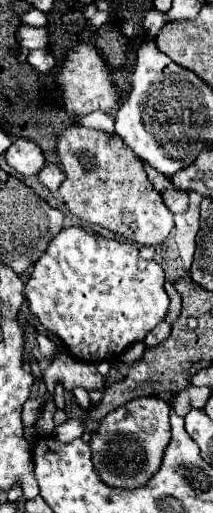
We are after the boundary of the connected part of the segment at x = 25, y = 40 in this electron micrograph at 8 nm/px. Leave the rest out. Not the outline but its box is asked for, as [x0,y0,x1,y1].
[16,26,48,50]

